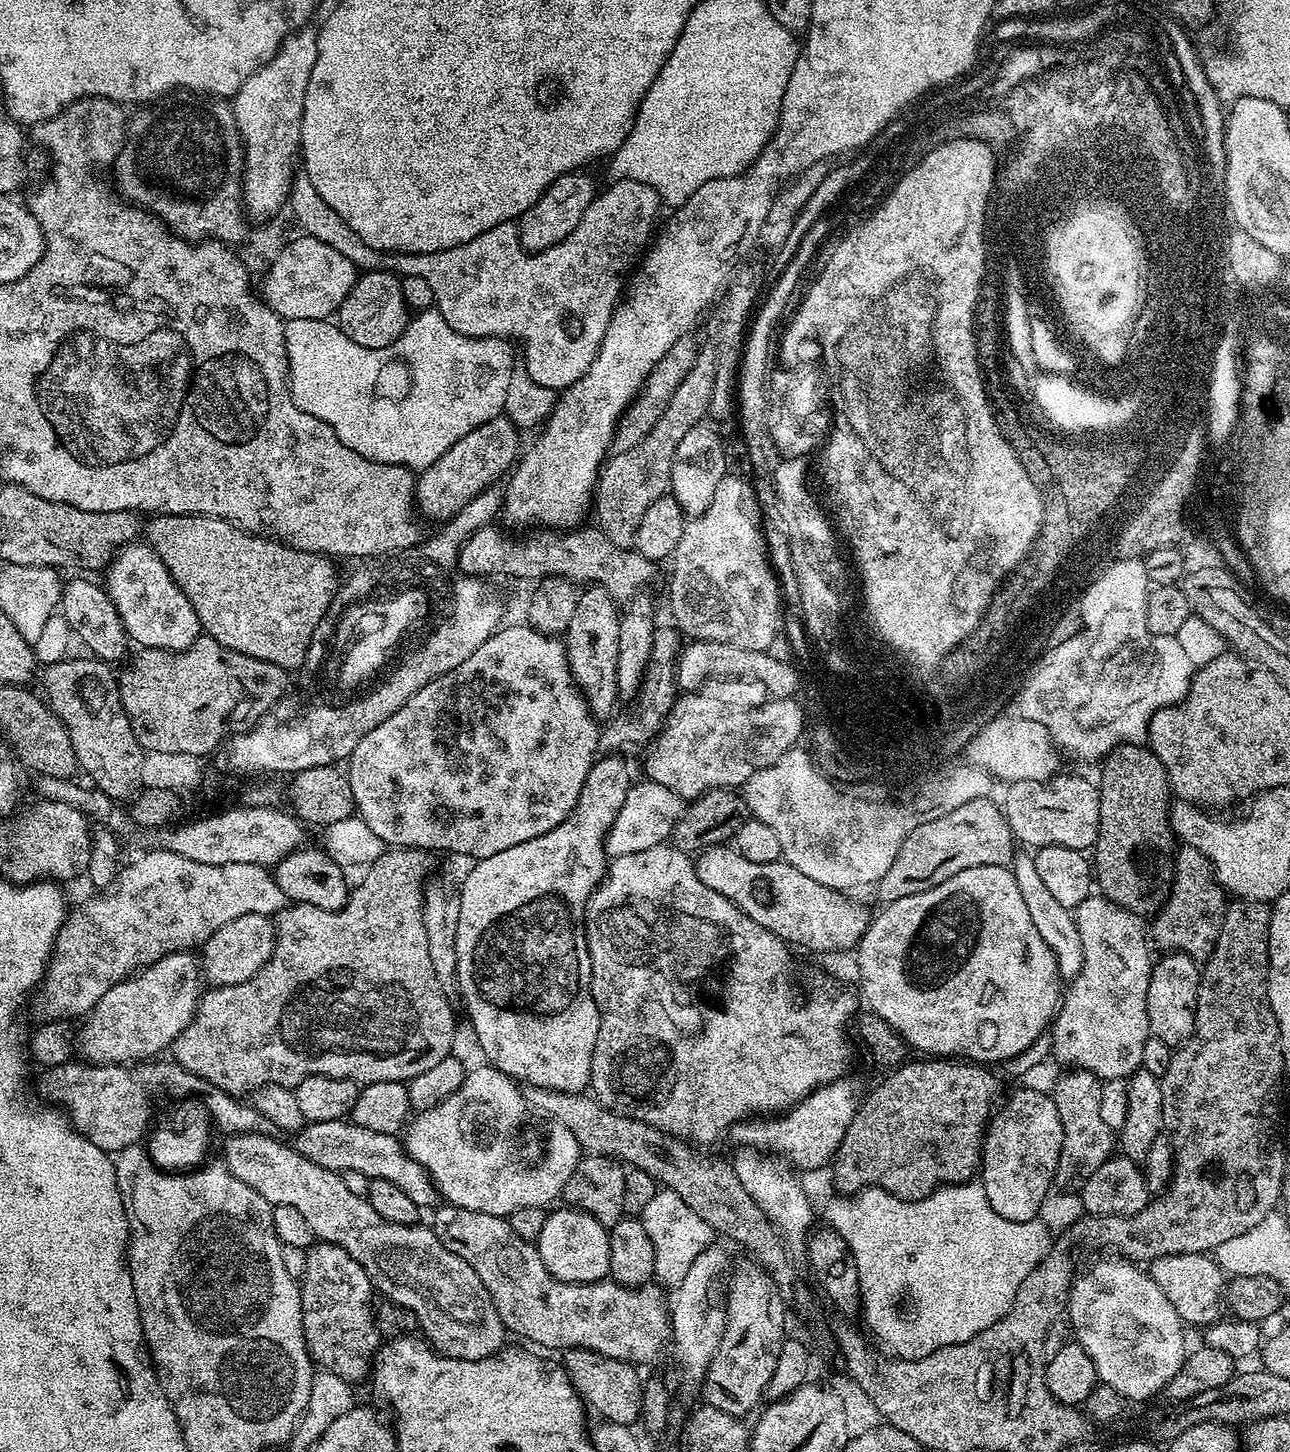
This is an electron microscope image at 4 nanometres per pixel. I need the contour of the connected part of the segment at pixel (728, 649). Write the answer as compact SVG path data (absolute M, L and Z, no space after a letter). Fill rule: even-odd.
M709 640L685 643L676 662L676 679L683 682L683 691L689 693L702 689L717 678L756 680L764 684L770 692L768 694L777 699L791 699L800 688L800 674L790 662L776 659L767 652L746 650L744 647Z

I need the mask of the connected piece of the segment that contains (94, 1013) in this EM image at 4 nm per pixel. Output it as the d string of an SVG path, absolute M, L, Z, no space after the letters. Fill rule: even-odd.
M185 950L166 954L158 962L149 964L139 974L133 974L121 984L115 984L92 1007L91 1012L83 1017L81 1028L78 1028L78 1052L90 1064L122 1064L131 1065L133 1062L148 1062L159 1057L163 1050L171 1049L172 1044L190 1026L200 1005L202 995L202 964L199 959L192 957L191 951Z

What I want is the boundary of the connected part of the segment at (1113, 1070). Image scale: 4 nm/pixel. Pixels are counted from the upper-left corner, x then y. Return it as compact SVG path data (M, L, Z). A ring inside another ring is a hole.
M1104 896L1086 897L1074 915L1082 940L1082 970L1067 985L1051 1025L1052 1056L1069 1069L1094 1074L1101 1082L1124 1080L1141 1071L1142 1046L1150 1035L1146 990L1154 956L1148 953L1149 941L1145 929L1136 925L1137 917Z

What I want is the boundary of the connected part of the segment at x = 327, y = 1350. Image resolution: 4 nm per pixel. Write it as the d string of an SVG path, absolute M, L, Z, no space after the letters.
M324 1241L315 1243L305 1253L304 1280L301 1281L301 1300L303 1302L303 1336L304 1345L313 1363L325 1371L338 1374L343 1380L358 1380L369 1373L372 1359L379 1351L382 1334L376 1321L372 1302L376 1288L365 1268L350 1254L347 1254L337 1244Z

